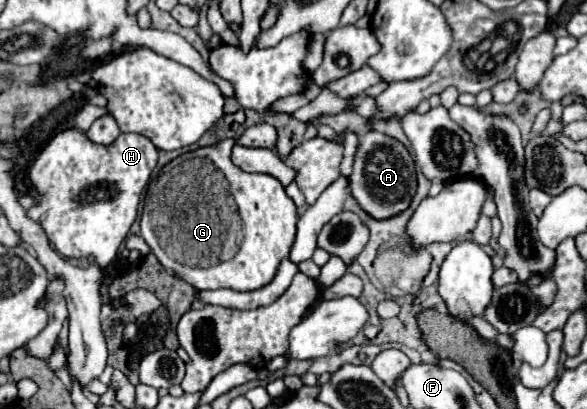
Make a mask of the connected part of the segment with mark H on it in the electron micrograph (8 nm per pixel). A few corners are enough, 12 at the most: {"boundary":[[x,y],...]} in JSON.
{"boundary":[[64,129],[28,217],[66,259],[116,259],[158,149]]}

